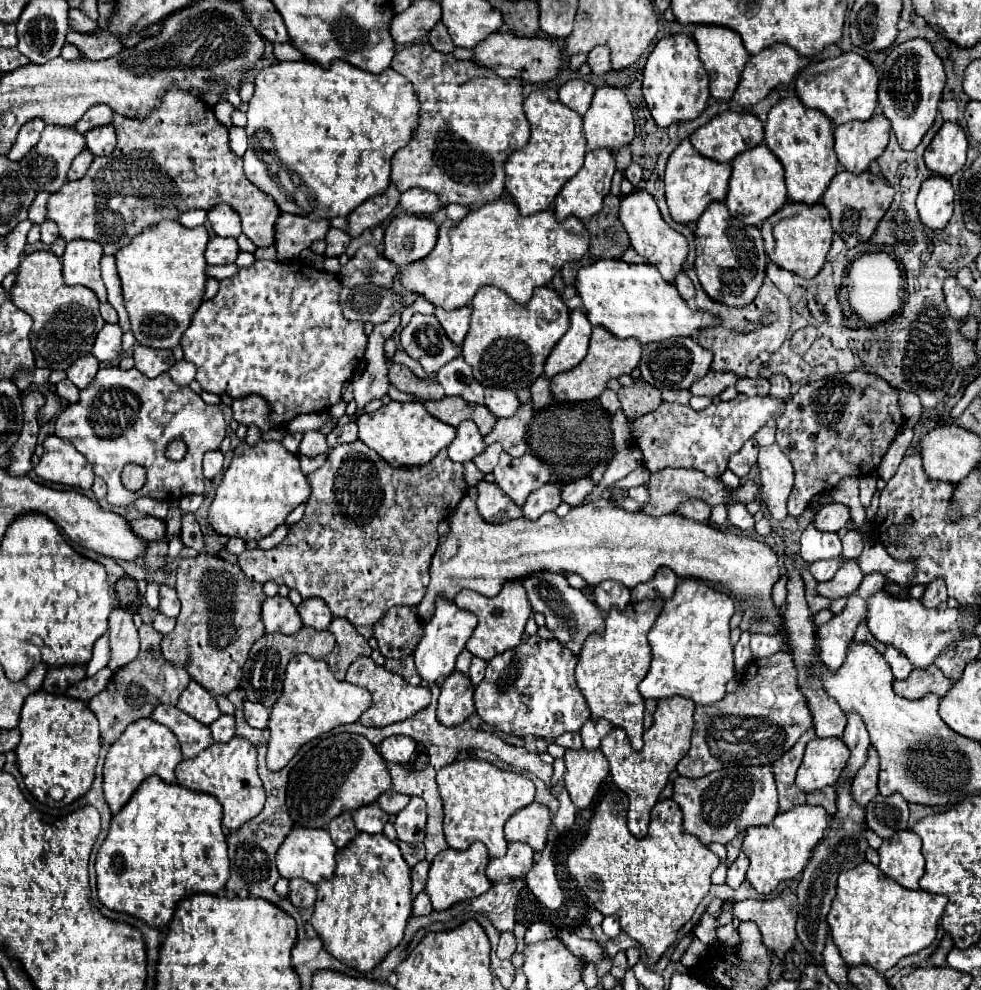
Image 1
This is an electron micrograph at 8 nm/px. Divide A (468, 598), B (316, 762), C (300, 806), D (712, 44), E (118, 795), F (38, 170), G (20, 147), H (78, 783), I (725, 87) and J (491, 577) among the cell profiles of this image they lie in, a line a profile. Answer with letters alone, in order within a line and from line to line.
A
B C
D I
E
F
G
H
J

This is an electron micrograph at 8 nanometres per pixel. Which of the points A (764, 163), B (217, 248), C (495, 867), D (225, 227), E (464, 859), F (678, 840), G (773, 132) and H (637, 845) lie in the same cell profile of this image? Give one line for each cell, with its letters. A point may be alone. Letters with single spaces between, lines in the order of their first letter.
A
B
C
D
E
F H
G

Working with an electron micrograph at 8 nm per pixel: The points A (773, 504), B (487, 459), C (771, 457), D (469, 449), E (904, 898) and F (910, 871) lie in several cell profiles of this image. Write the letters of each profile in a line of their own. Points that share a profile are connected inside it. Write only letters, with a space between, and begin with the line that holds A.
A C
B
D
E
F

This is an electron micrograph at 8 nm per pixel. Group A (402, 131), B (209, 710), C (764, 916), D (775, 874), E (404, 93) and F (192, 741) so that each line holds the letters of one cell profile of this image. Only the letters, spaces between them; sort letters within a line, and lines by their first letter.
A E
B
C
D
F

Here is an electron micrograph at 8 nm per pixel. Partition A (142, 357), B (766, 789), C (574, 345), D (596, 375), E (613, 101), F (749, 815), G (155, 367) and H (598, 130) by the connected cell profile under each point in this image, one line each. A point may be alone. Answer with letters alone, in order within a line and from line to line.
A G
B F
C
D
E H

